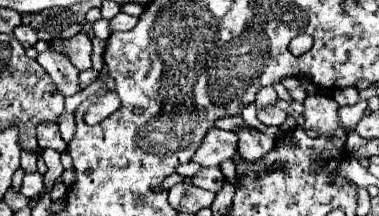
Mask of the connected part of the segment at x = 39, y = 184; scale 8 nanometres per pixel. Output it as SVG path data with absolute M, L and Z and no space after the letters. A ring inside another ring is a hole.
M27 173L27 175L23 177L21 193L23 193L25 197L33 199L33 197L37 197L43 189L45 189L45 185L43 185L43 177L41 177L39 173Z

